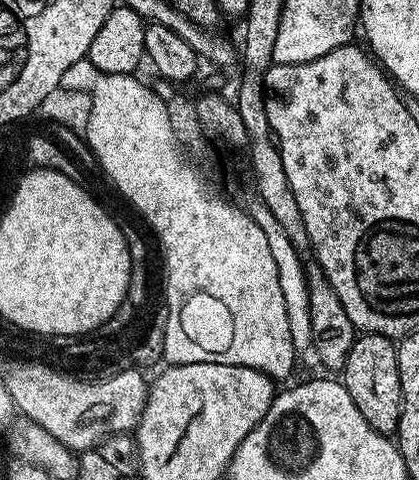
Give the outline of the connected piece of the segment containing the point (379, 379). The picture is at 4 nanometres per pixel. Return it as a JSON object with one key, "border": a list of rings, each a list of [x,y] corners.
{"border":[[[360,334],[348,353],[341,370],[343,388],[353,397],[353,405],[361,409],[361,417],[377,429],[379,435],[394,436],[403,411],[403,394],[399,376],[399,353],[396,344],[383,335]]]}

